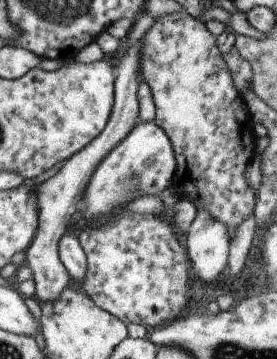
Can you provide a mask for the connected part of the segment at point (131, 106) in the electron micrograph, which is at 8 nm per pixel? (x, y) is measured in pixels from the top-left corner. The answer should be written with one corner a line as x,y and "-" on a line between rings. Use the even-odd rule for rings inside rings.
137,40
131,47
127,47
127,51
125,50
124,55
119,58
118,72
114,79
113,105
101,133
81,151
64,161
55,175
37,187
37,227
30,244
26,247
24,260
24,264
31,269
30,278
33,279
35,285
33,298
37,302
49,303
49,299
57,299
61,291
72,286
67,270
59,261
57,241
66,232
71,215
81,210
85,185
89,183
93,170
99,165
99,160
103,159
103,156
107,155
139,121
136,100
137,85
141,80
139,78
139,49
141,49
141,41

